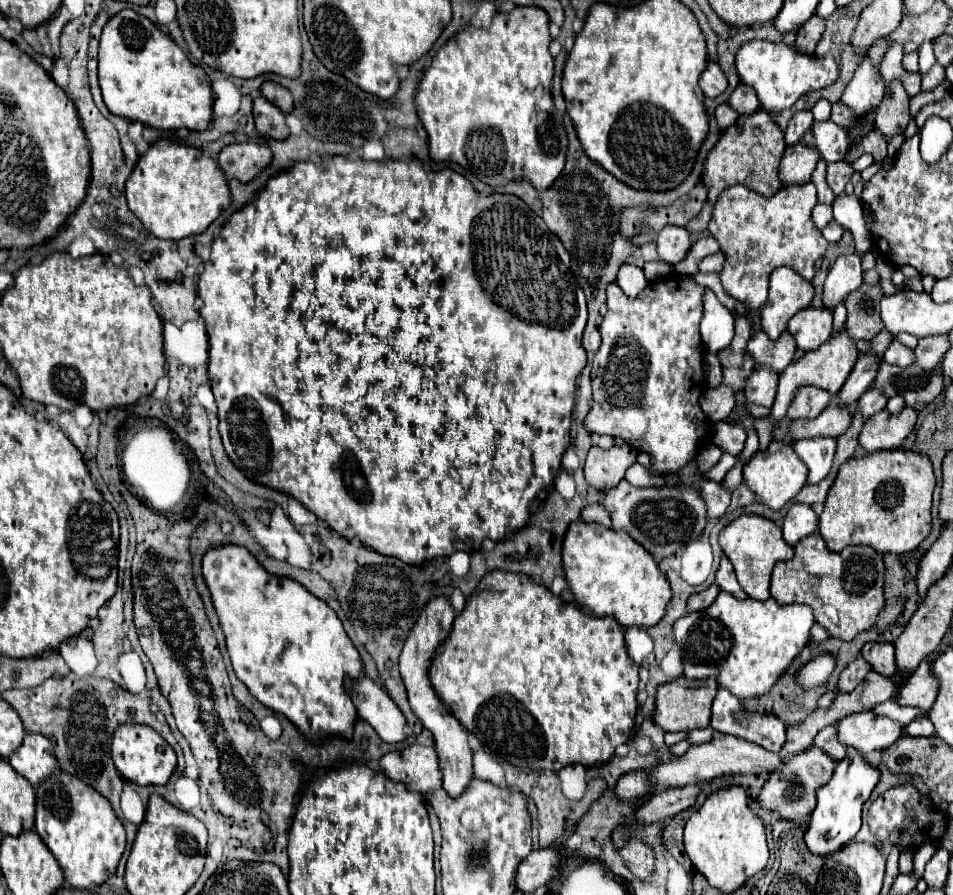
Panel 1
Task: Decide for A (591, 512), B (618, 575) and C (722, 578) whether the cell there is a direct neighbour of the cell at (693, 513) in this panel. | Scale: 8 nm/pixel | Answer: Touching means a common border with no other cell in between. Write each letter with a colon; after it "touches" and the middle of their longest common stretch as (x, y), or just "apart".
A: touches (607, 512)
B: touches (636, 542)
C: apart

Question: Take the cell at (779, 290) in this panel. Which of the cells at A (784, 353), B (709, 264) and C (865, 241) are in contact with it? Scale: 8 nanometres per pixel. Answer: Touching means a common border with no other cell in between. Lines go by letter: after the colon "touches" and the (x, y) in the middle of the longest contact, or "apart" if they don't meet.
A: touches (769, 337)
B: apart
C: apart

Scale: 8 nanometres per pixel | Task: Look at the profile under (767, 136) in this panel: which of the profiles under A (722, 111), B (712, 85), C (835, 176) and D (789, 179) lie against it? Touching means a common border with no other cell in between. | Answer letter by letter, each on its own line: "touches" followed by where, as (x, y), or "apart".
A: touches (731, 124)
B: apart
C: apart
D: touches (778, 168)

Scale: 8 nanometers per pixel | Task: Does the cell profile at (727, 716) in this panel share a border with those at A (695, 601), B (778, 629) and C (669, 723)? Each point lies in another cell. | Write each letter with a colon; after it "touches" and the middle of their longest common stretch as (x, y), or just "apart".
A: apart
B: touches (731, 693)
C: touches (710, 707)

